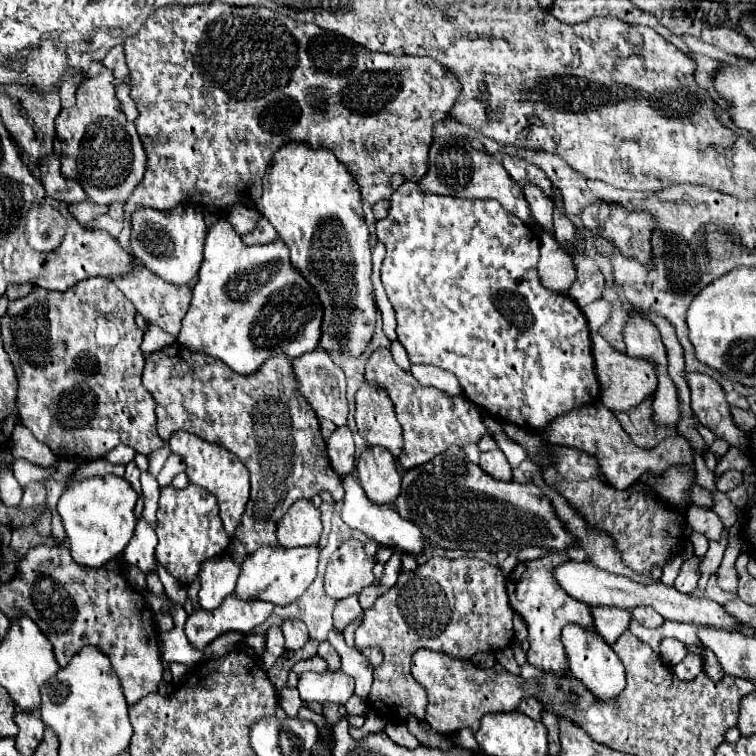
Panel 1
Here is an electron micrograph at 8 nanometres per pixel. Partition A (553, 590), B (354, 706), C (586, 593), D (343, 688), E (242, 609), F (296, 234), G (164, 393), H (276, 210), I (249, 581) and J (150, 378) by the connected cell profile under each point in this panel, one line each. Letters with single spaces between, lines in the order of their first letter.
A
B
C
D
E
F H
G J
I

